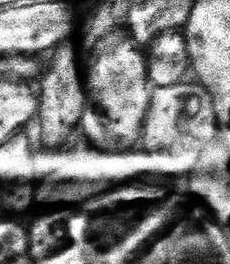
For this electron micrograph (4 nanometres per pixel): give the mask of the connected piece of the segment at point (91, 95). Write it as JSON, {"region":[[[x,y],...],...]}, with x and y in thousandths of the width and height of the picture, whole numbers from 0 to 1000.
{"region":[[[557,140],[522,144],[426,186],[413,205],[422,223],[391,250],[383,239],[370,420],[343,481],[348,504],[370,504],[409,557],[500,572],[578,561],[609,542],[670,348],[635,193]]]}

